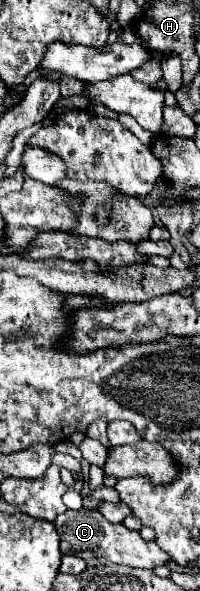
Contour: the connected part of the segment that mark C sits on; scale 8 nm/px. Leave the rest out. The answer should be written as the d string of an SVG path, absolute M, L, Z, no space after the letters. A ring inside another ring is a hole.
M78 509L78 511L66 511L58 515L56 529L60 535L60 549L62 553L78 555L88 561L88 565L102 565L102 563L120 563L140 569L154 569L158 565L166 565L172 561L168 553L164 553L154 541L144 541L140 533L126 529L122 523L108 523L98 511L90 509Z

